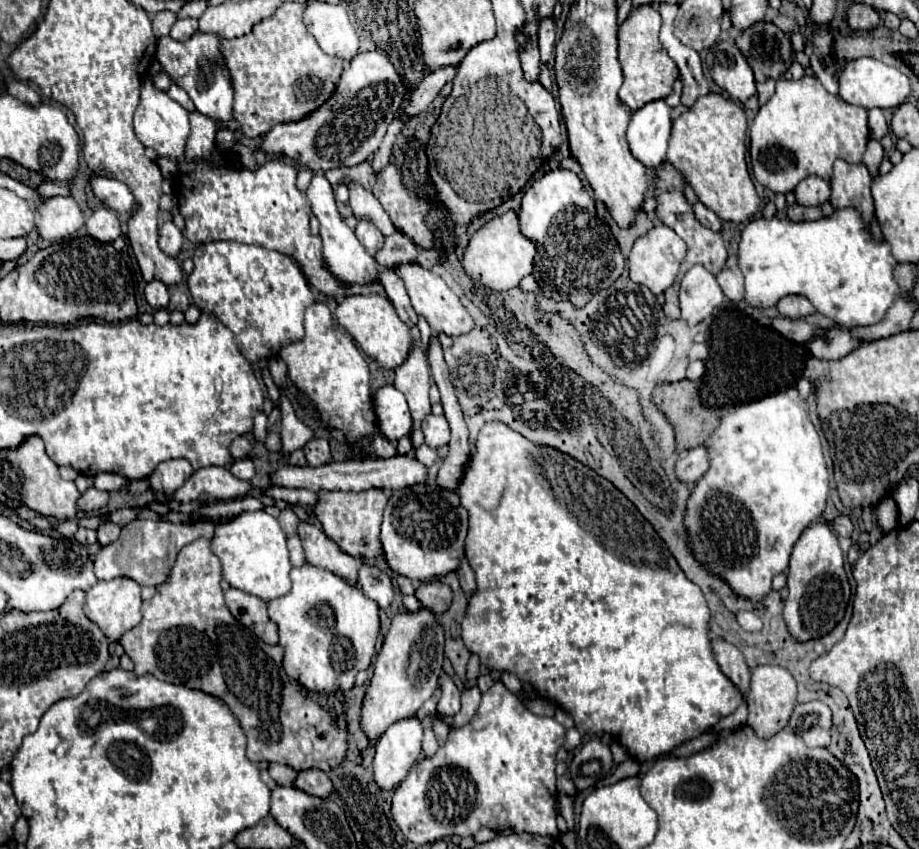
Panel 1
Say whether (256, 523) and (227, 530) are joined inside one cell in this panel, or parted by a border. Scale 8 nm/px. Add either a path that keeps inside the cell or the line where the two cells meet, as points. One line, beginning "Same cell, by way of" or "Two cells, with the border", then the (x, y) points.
Same cell, by way of (242, 526)

